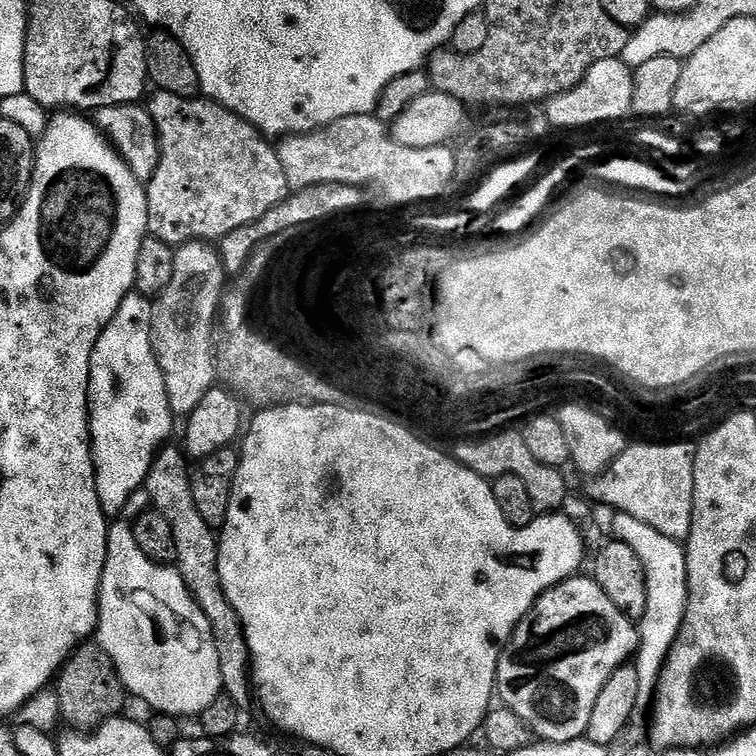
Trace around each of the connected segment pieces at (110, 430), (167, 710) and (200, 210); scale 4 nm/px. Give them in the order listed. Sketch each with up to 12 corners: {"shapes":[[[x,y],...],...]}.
{"shapes":[[[133,290],[90,358],[88,434],[104,515],[123,513],[174,413]],[[131,523],[108,526],[94,640],[129,697],[222,694],[210,622]],[[153,91],[148,235],[218,242],[290,189],[273,141]]]}

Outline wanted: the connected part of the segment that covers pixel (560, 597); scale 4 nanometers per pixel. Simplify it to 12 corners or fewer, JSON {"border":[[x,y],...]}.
{"border":[[588,574],[536,599],[496,696],[533,737],[581,739],[637,625]]}

